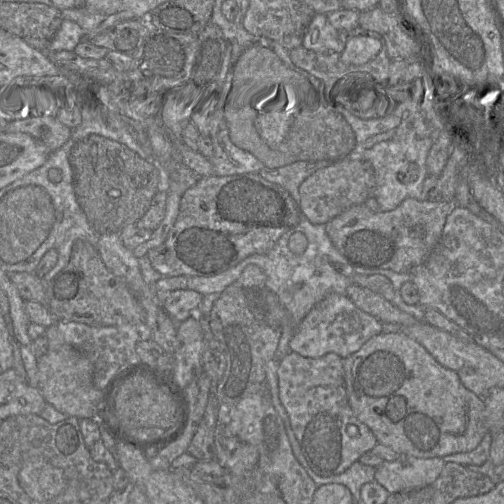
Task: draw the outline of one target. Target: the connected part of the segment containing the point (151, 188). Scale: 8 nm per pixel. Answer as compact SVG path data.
M89 134L77 138L69 154L69 161L74 175L74 189L79 205L86 214L89 223L98 234L120 232L125 226L136 224L151 206L152 200L164 184L164 167L159 166L154 159L144 159L126 145L97 134Z

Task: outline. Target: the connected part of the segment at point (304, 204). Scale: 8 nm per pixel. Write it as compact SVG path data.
M342 160L317 170L300 186L301 214L313 224L326 225L352 206L364 204L373 196L376 187L375 171L368 161Z

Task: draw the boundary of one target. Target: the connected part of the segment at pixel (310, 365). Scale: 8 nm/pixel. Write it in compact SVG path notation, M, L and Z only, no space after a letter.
M290 351L277 368L279 398L285 408L294 435L311 469L322 477L341 474L378 443L367 425L354 415L347 397L344 381L343 359L328 353L320 358L307 358Z

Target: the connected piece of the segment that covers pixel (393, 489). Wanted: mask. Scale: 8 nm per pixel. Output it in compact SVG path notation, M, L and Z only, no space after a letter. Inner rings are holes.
M401 456L394 461L383 461L376 467L374 481L390 494L419 490L433 483L444 465L439 457Z

